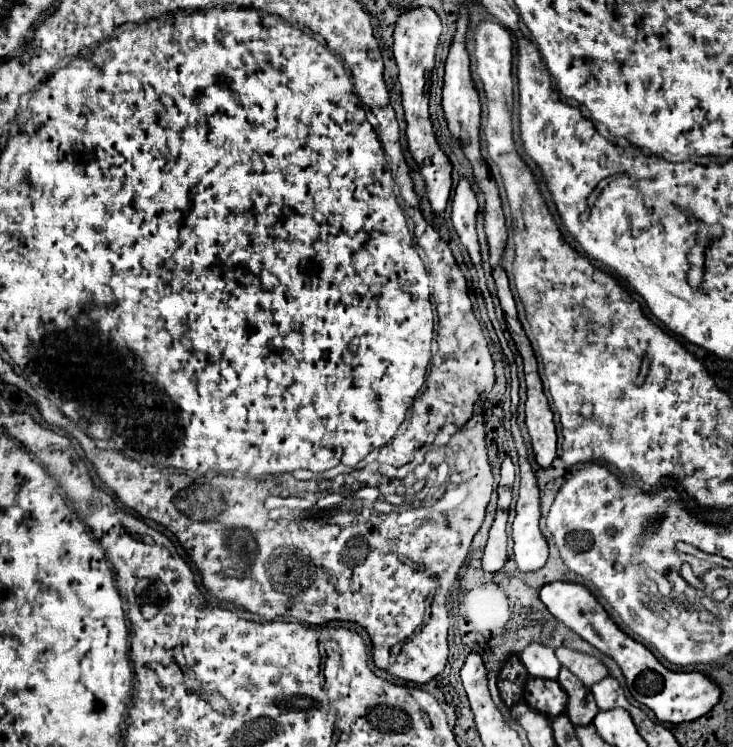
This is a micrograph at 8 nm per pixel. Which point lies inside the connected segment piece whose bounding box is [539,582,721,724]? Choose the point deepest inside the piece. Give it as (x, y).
(677, 697)

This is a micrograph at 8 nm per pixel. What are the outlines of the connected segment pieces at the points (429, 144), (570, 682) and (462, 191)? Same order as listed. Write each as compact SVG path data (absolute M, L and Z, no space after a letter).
M415 8L403 12L395 22L393 32L393 54L399 66L399 82L403 90L403 108L405 108L405 122L407 122L407 140L409 152L421 168L421 174L427 182L427 196L435 212L443 212L451 194L451 160L439 148L439 142L433 132L433 122L429 118L429 92L425 82L425 70L433 70L435 64L435 50L441 36L441 20L433 8Z
M561 668L559 676L557 676L559 684L565 688L569 702L567 702L567 714L571 718L571 722L575 726L587 726L593 722L593 718L597 716L599 708L593 700L591 688L583 686L583 682L579 678L575 678L573 674L569 674L569 670Z
M467 178L459 180L451 206L453 206L451 218L453 218L455 230L457 230L459 238L461 238L461 242L465 244L473 264L479 266L481 264L481 254L479 254L479 242L477 242L477 230L475 230L479 202L477 202L477 194L471 188Z

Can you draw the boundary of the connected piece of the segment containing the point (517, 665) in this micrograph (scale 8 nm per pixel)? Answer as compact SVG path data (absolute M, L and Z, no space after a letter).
M513 656L503 664L497 684L499 684L501 698L507 706L523 700L523 686L527 682L527 678L529 678L529 674L527 674L523 662L519 660L519 656Z

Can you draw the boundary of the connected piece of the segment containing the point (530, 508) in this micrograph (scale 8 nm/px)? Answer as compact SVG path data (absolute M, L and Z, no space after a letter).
M513 404L513 438L515 438L515 446L519 452L519 476L521 476L521 486L519 486L519 498L517 498L517 516L513 520L513 542L515 542L515 562L519 566L519 570L523 572L531 572L531 570L539 570L545 566L547 562L547 540L541 534L539 528L539 520L541 520L541 502L539 502L539 488L537 488L537 478L527 462L527 448L525 448L525 440L523 434L517 426L517 404Z

